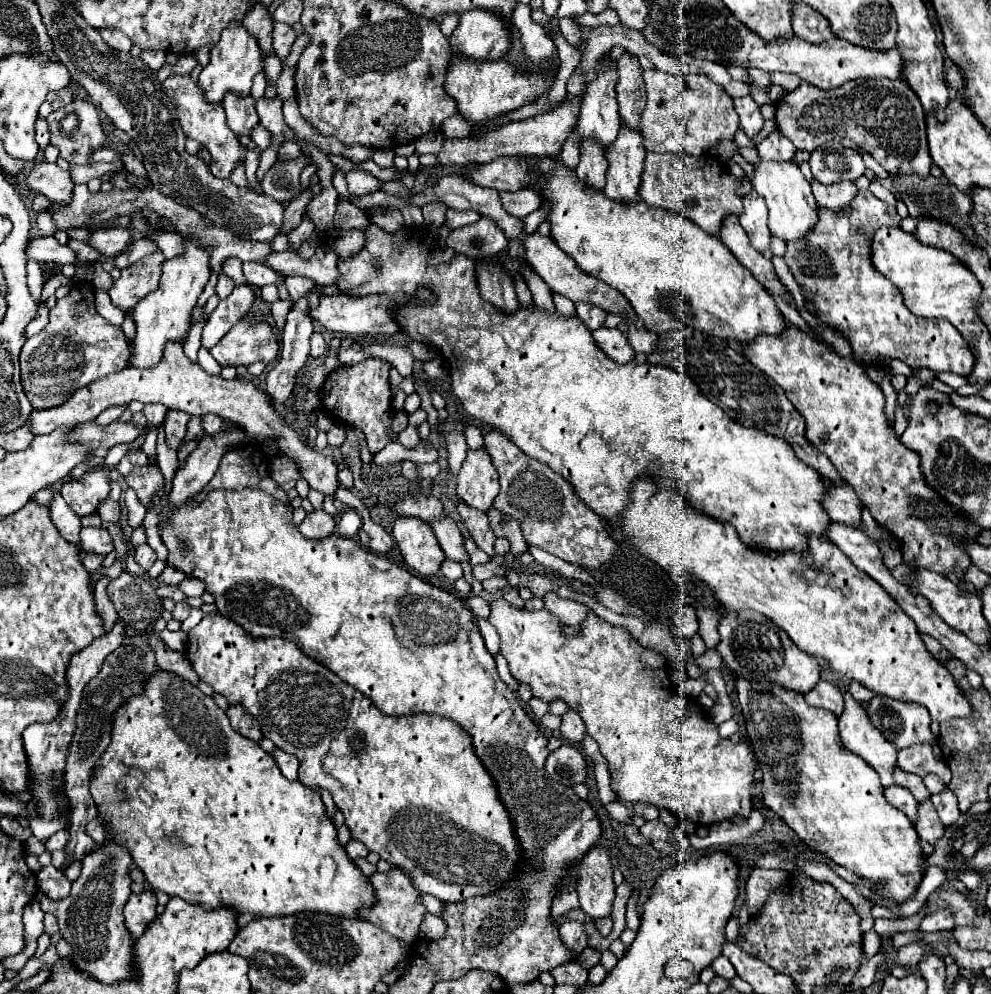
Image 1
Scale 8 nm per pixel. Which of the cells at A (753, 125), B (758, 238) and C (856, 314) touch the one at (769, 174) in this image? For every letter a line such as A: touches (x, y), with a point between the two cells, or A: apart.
A: apart
B: touches (767, 210)
C: touches (809, 231)

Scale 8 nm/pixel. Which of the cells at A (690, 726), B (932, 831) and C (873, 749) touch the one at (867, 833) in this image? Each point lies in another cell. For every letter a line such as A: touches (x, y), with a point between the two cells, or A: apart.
A: touches (751, 751)
B: touches (916, 832)
C: touches (857, 755)

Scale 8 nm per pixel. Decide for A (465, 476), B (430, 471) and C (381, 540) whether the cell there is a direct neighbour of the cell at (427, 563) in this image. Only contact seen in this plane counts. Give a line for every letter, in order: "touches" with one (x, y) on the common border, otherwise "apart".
A: apart
B: apart
C: touches (393, 541)

